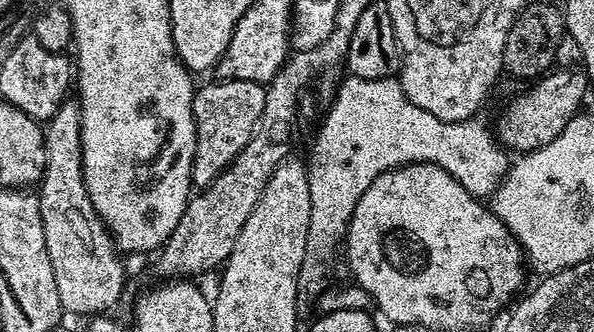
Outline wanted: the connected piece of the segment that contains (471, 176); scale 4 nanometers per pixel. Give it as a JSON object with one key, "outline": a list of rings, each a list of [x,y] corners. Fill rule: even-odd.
{"outline":[[[351,74],[344,76],[345,80],[337,87],[337,96],[325,115],[325,124],[313,143],[313,152],[307,158],[307,168],[310,183],[311,215],[310,228],[307,229],[306,249],[303,254],[303,263],[298,275],[298,304],[316,304],[317,298],[331,285],[329,279],[333,275],[333,262],[339,259],[339,244],[349,226],[349,219],[355,213],[355,205],[363,193],[384,171],[391,171],[395,167],[406,167],[408,163],[430,163],[439,165],[467,193],[474,197],[492,196],[494,187],[505,179],[505,173],[511,166],[506,148],[495,142],[494,136],[485,128],[480,117],[461,120],[458,123],[448,123],[440,120],[432,113],[419,109],[413,105],[403,93],[400,82],[391,79],[364,79]]]}

